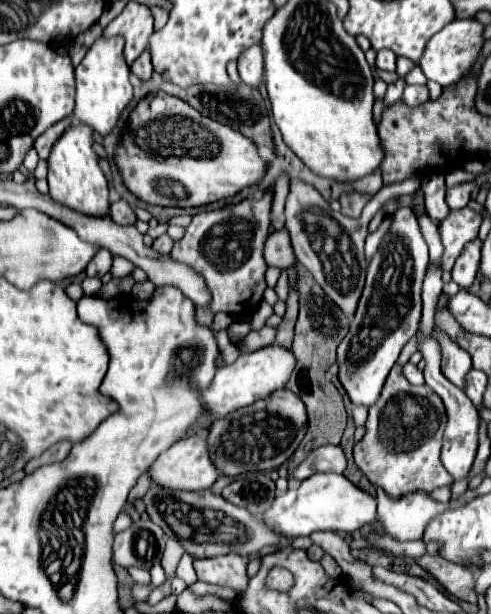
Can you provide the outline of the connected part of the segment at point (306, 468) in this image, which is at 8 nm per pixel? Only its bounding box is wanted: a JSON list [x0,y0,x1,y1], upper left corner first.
[293,445,347,481]

